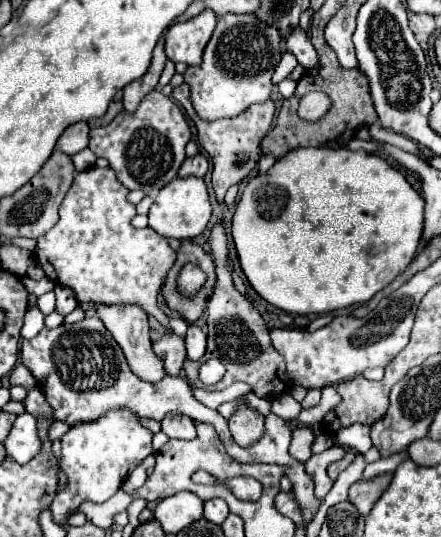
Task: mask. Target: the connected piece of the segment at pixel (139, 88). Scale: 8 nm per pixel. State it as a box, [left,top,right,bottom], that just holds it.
[124,38,166,110]

